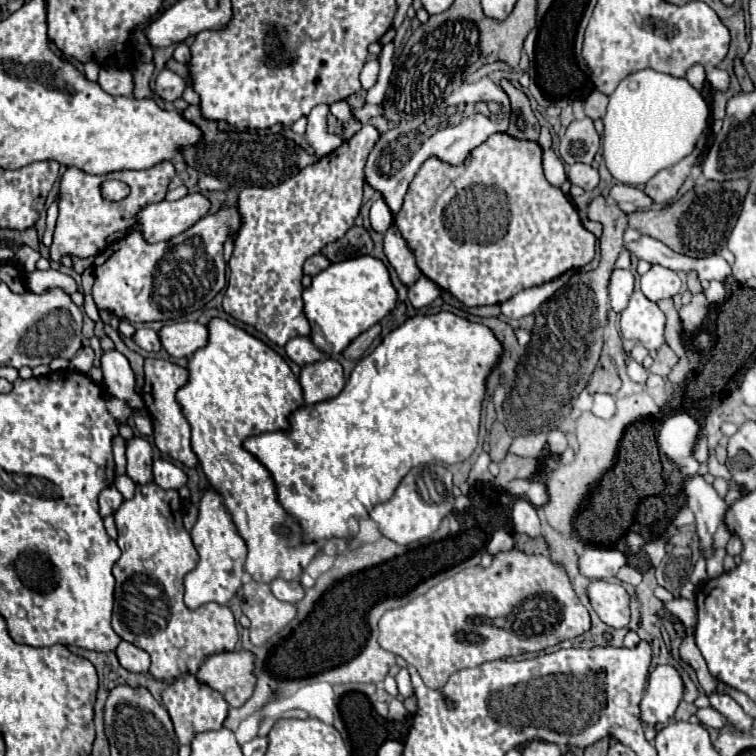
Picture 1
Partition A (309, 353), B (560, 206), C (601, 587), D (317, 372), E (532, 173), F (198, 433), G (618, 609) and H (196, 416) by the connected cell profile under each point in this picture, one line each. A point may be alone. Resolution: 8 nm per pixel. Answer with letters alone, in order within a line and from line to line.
A
B E
C G
D
F H

